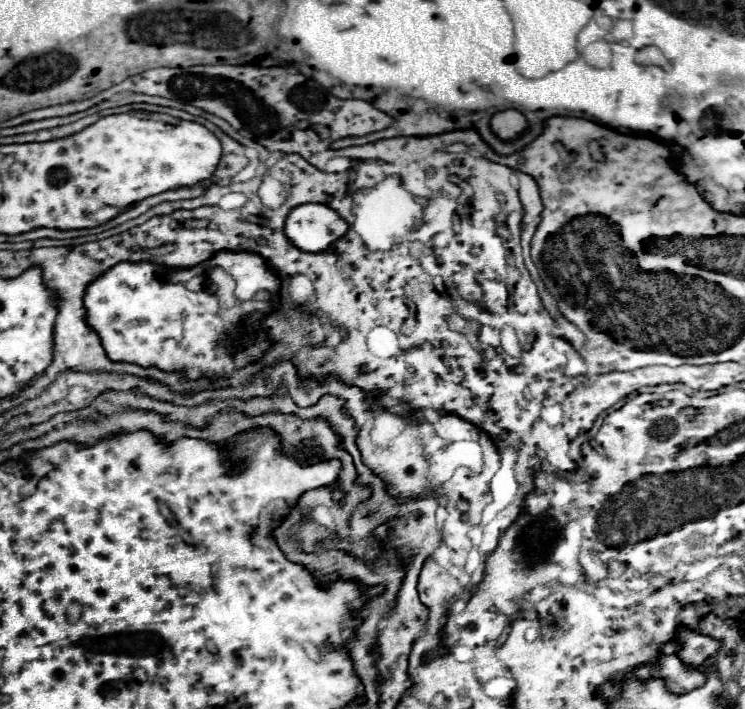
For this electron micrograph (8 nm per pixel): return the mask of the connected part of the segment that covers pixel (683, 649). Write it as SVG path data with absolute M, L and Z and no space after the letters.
M677 628L675 638L667 644L659 646L661 654L677 654L683 664L691 668L709 668L705 660L717 656L723 642L717 638L711 638L707 634L701 634L693 628Z

